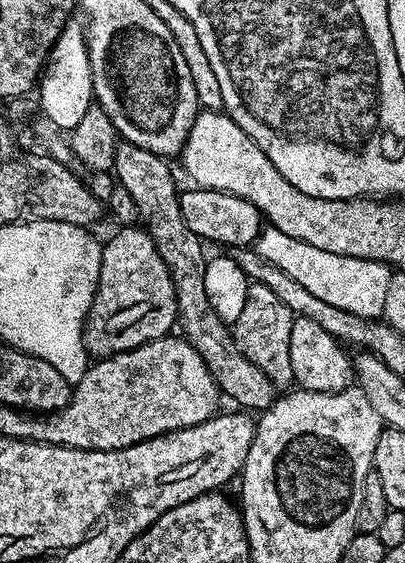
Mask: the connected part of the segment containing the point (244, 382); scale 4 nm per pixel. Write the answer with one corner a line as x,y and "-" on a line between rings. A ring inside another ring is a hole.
119,141
114,154
112,174
117,186
132,193
132,201
136,201
138,218
170,270
176,289
178,323
183,327
181,330
185,338
189,339
193,347
205,357
211,371
215,372
219,388
225,394
227,391
238,402
235,404
239,408
261,413
274,404
280,395
279,388
270,380
268,373
264,373
264,369
257,367
244,354
241,345
234,339
233,330
218,316
216,309
212,309
212,301
208,301
208,293
204,290
207,248
203,240
199,239
196,233
192,233
192,229
188,229
188,225
185,224
184,213
180,211
178,200
180,187
174,184
174,175
166,163
169,162
163,156
152,153
140,145

